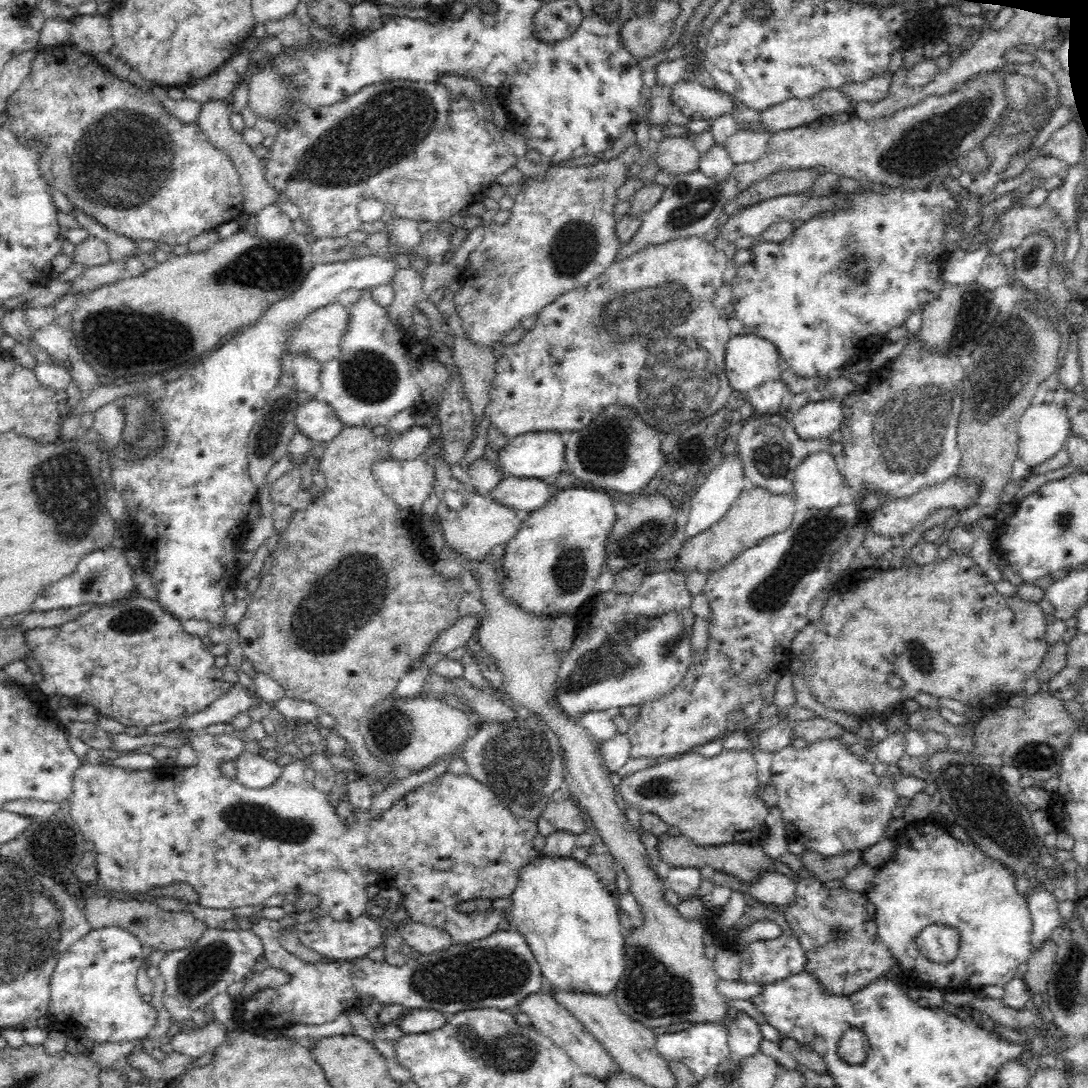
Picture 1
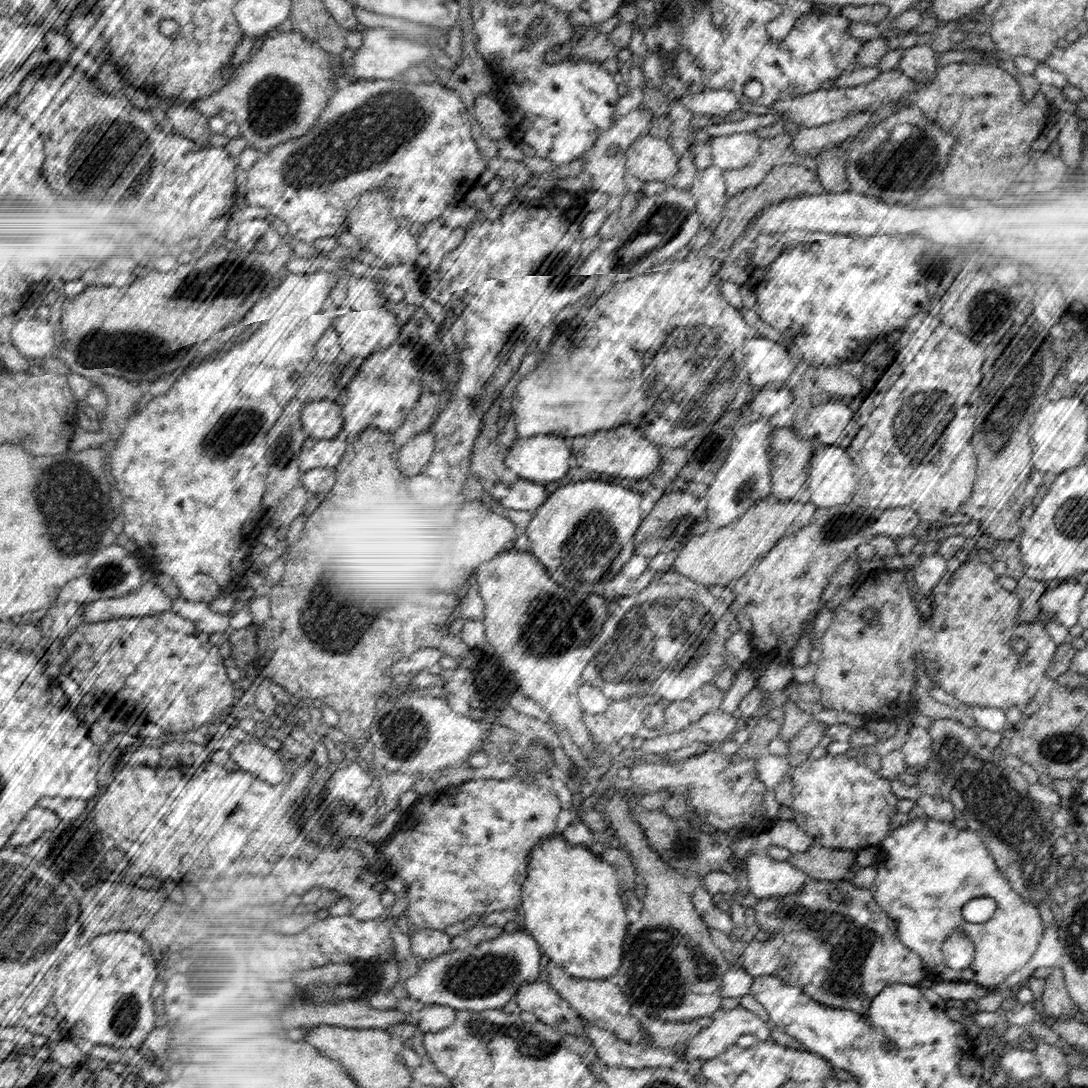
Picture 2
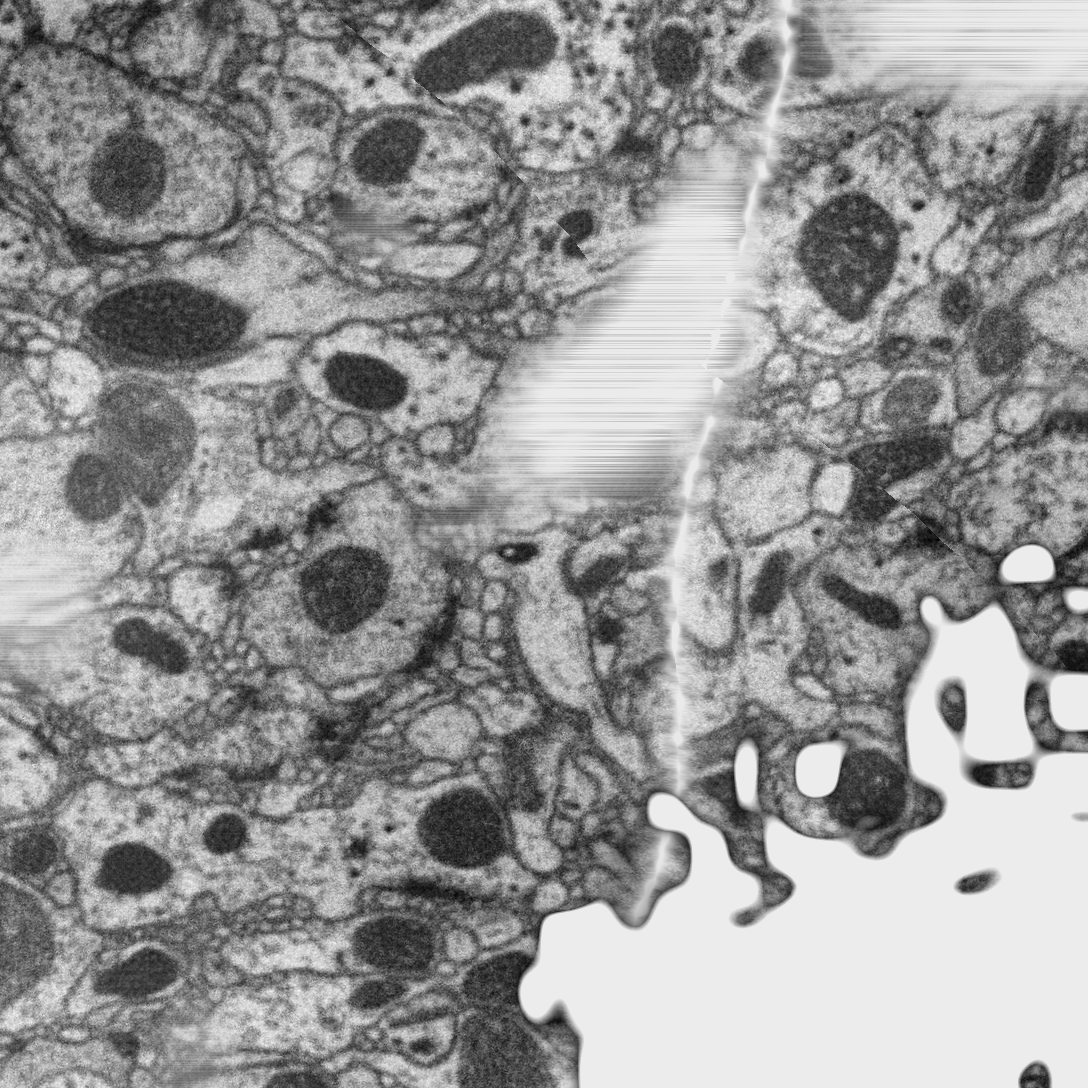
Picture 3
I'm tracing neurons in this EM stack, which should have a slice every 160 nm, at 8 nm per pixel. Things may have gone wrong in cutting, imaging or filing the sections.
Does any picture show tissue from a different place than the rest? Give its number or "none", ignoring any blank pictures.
none

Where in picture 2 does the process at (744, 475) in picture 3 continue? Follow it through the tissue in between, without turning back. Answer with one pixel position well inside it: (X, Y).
(724, 555)

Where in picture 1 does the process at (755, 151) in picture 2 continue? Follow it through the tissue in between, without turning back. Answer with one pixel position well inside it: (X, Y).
(745, 148)

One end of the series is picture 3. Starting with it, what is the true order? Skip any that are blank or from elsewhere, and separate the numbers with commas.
3, 1, 2

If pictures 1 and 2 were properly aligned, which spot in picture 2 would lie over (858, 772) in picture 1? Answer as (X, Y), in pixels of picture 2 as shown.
(871, 769)

